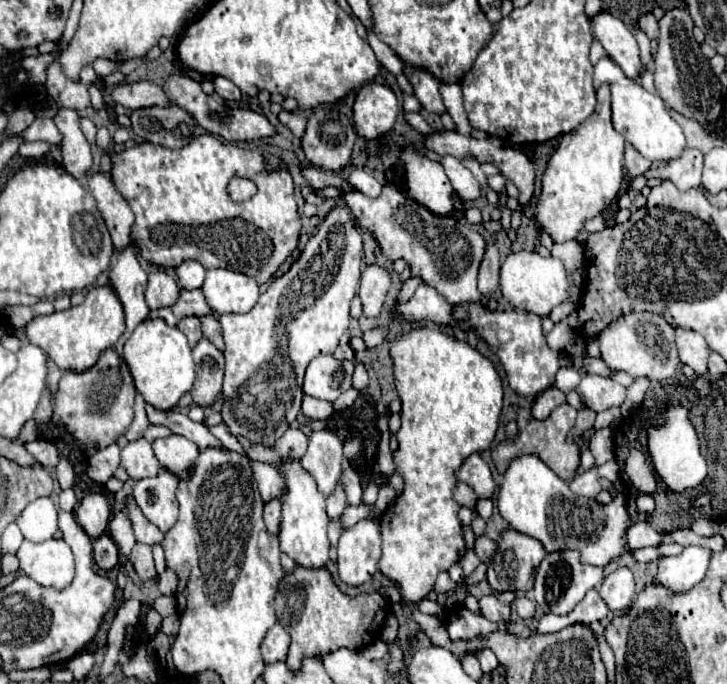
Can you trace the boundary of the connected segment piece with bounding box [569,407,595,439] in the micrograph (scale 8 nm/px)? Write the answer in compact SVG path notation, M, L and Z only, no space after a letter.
M583 407L583 409L579 411L579 415L577 415L577 423L575 423L575 427L573 427L573 431L571 431L569 439L571 439L571 437L577 437L577 435L581 435L585 429L593 427L593 423L595 423L595 413L593 413L591 409Z

